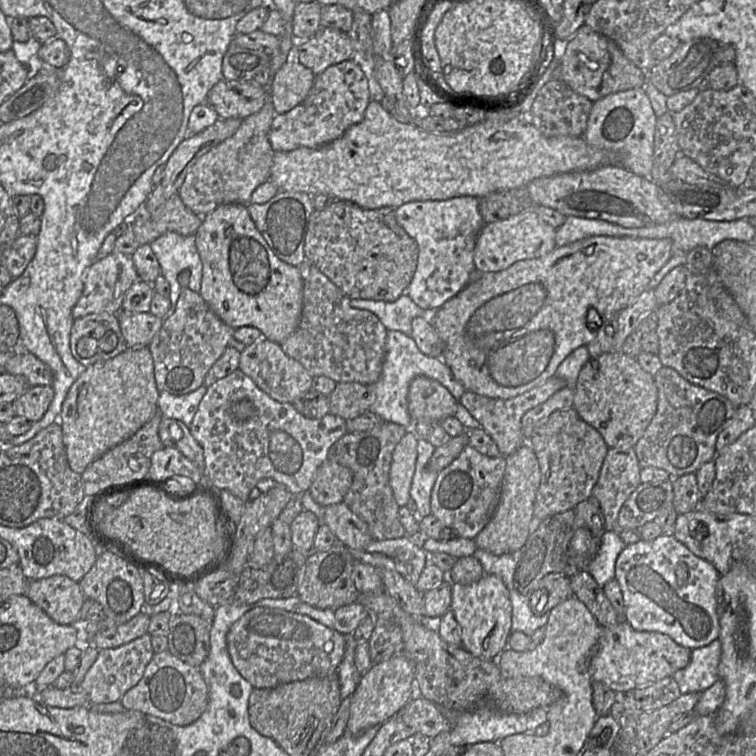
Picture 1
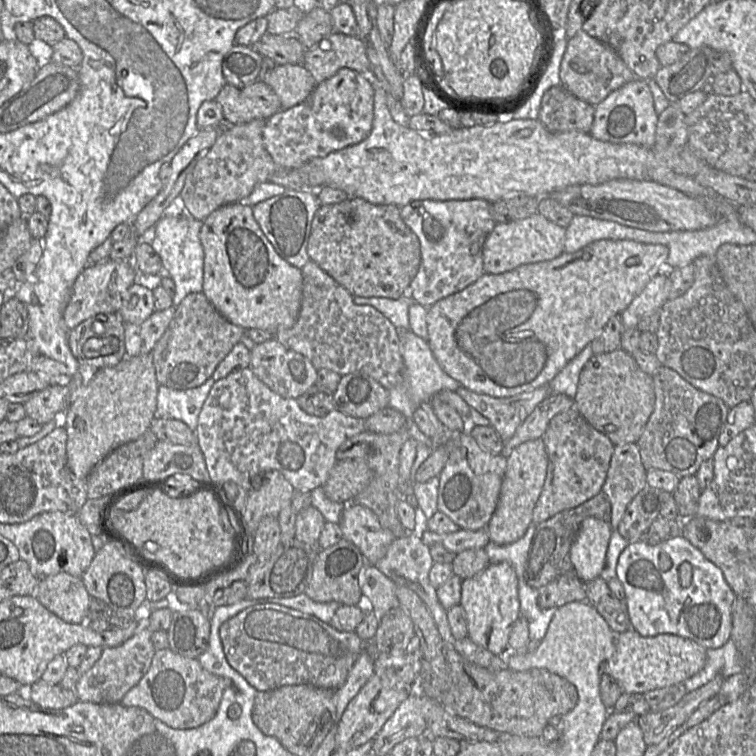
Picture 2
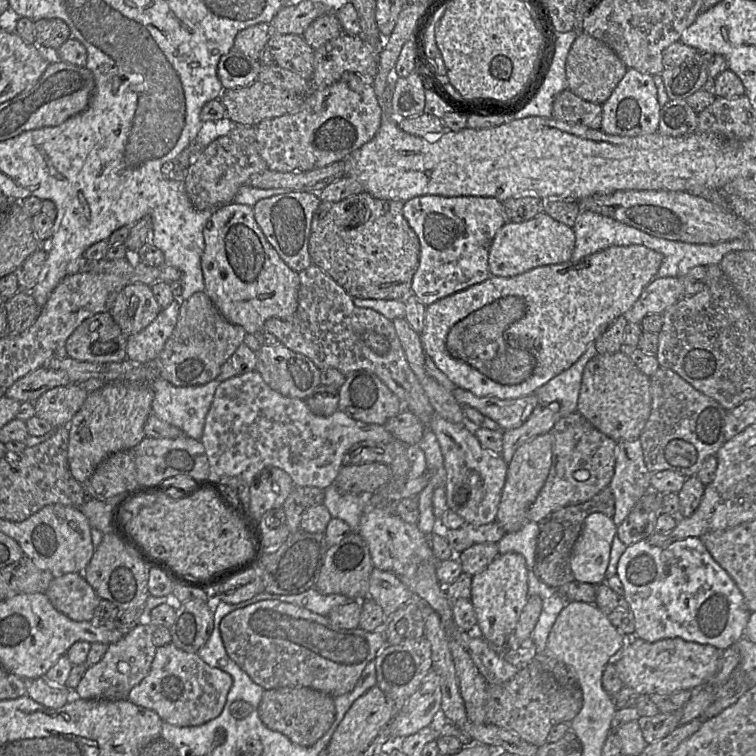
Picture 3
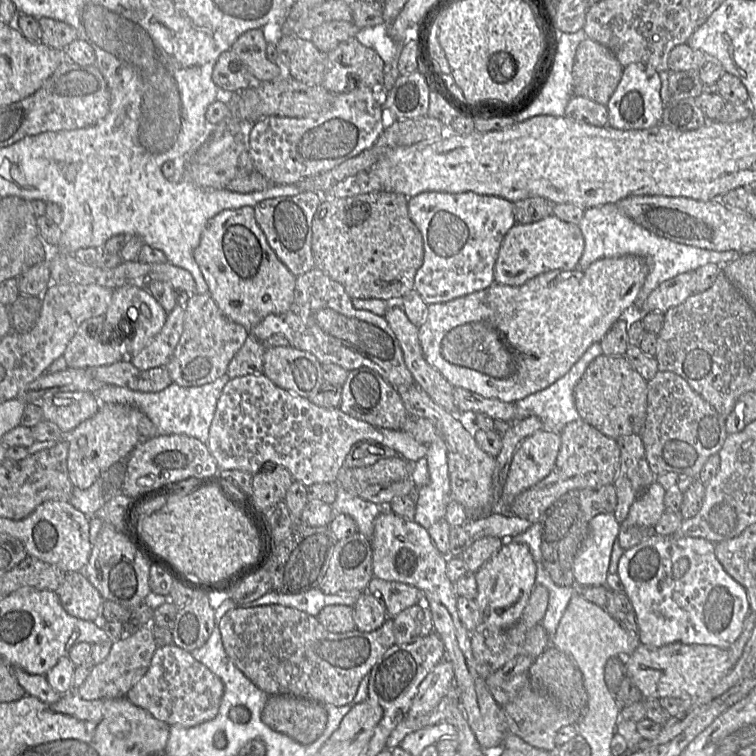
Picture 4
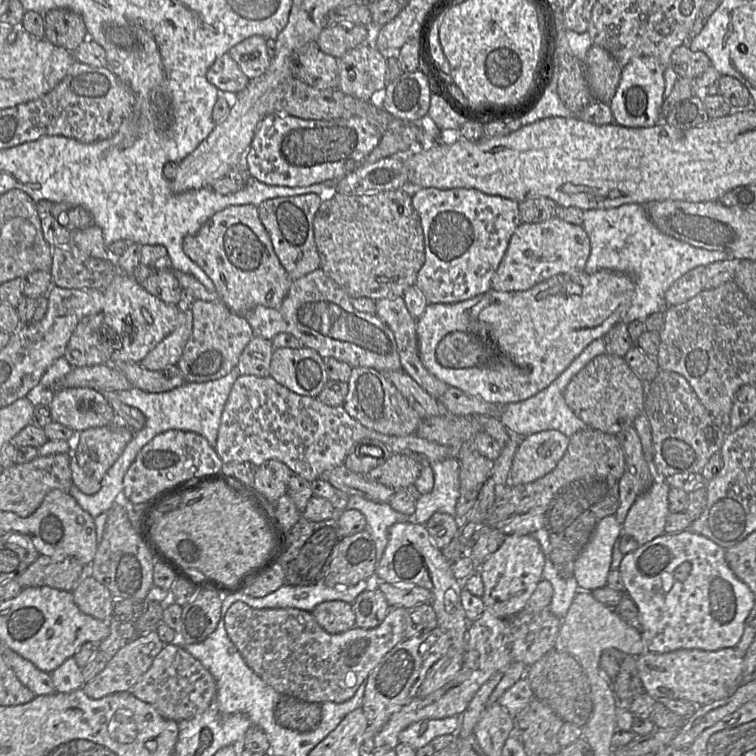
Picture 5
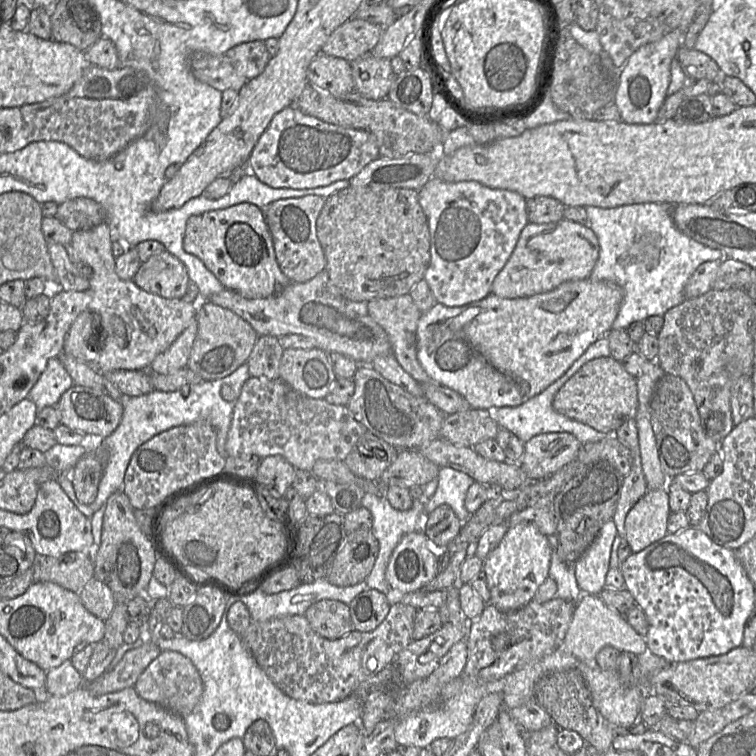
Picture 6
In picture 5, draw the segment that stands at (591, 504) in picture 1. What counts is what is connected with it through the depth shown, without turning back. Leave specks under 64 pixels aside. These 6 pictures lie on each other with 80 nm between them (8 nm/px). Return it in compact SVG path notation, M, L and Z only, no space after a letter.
M582 477L569 482L554 495L544 514L544 528L551 545L551 561L561 578L574 576L575 561L597 524L604 517L615 515L619 503L619 480L614 477Z

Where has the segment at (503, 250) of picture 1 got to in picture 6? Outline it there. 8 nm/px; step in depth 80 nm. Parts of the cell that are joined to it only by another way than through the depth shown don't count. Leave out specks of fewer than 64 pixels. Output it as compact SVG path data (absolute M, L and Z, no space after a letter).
M566 219L544 224L529 222L521 231L508 261L493 280L491 294L508 299L530 297L549 292L564 282L587 279L598 256L599 242L589 227Z

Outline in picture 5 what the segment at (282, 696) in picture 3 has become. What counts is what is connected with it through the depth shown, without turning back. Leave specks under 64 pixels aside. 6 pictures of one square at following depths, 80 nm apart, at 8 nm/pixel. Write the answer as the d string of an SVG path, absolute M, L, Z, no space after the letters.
M283 697L274 709L274 719L282 727L307 732L321 721L321 704Z

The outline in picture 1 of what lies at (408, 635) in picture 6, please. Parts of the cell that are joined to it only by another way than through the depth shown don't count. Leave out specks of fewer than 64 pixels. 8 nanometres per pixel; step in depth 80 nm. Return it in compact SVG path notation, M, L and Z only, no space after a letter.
M270 607L246 612L229 629L226 641L231 661L253 688L278 685L337 673L347 637L307 615Z

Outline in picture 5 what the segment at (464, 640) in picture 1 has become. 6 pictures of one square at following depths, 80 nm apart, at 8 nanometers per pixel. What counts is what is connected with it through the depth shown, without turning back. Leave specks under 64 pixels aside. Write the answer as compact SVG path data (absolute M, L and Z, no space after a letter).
M507 535L501 546L479 567L484 584L482 600L485 609L498 617L509 617L522 611L543 579L544 564L545 555L533 535Z

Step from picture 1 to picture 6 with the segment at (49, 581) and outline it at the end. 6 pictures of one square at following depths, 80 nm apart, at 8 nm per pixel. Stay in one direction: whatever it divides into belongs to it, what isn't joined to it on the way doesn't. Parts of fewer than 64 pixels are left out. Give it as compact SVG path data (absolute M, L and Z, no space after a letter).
M94 577L82 588L79 596L84 607L102 621L109 618L116 605L113 591Z

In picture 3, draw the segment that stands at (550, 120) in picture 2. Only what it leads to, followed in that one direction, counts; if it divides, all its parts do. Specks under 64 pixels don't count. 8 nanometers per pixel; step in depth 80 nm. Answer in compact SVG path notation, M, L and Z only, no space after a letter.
M565 89L555 96L552 118L591 129L600 129L602 105L585 101L569 89Z

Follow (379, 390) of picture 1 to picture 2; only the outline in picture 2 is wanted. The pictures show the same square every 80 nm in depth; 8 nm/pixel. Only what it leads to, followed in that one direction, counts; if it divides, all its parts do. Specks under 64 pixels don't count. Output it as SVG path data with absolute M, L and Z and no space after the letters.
M400 330L399 340L404 362L401 381L389 390L389 407L401 412L412 421L415 410L423 403L430 403L441 391L456 392L461 386L449 377L435 359L426 339L420 338L410 330Z

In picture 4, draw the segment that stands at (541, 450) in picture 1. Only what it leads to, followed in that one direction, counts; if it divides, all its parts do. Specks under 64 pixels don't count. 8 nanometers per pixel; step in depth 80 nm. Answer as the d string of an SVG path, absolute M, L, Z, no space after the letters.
M569 422L560 433L561 446L552 471L543 480L517 495L509 514L537 523L541 515L562 495L574 489L598 489L613 484L620 470L620 448L617 440L585 422Z

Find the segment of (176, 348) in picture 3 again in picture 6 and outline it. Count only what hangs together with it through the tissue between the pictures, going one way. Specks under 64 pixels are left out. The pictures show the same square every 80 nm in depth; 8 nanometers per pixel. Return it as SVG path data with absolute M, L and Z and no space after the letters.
M200 301L196 321L198 331L187 363L190 370L203 380L219 380L247 362L259 335L246 320L230 309Z

